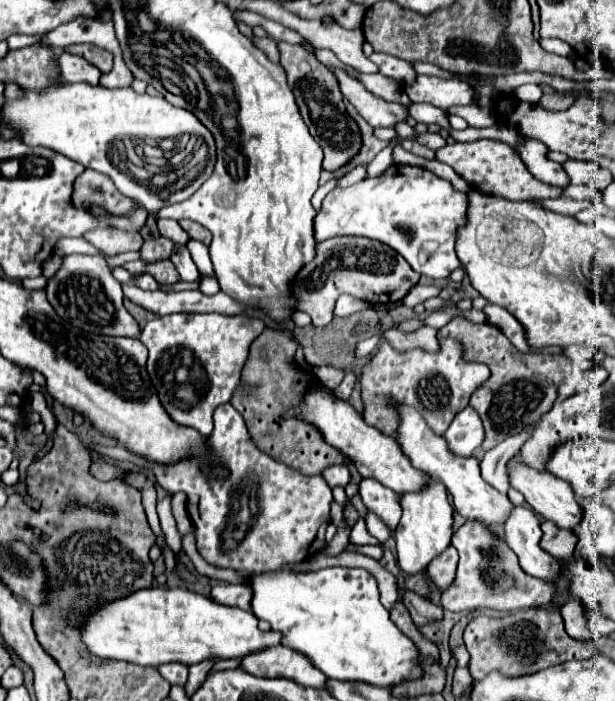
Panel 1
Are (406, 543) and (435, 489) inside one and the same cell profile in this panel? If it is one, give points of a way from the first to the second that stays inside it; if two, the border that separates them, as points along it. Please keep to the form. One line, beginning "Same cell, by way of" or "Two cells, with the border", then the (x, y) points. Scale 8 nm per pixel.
Same cell, by way of (425, 509)

